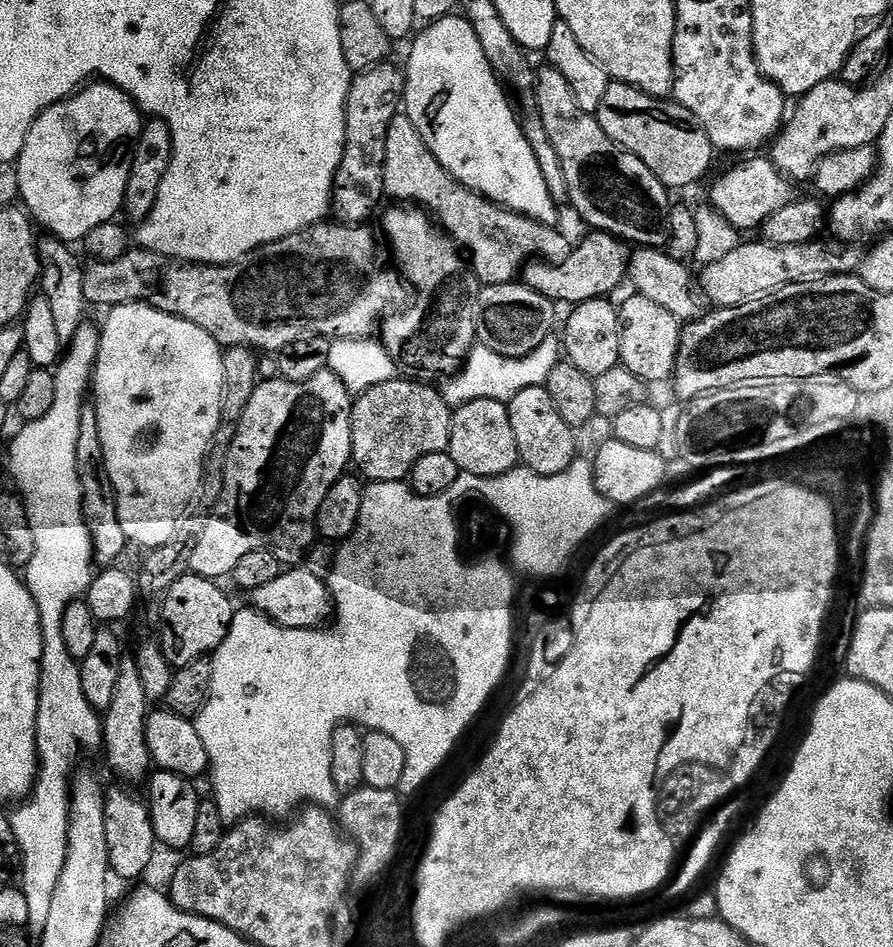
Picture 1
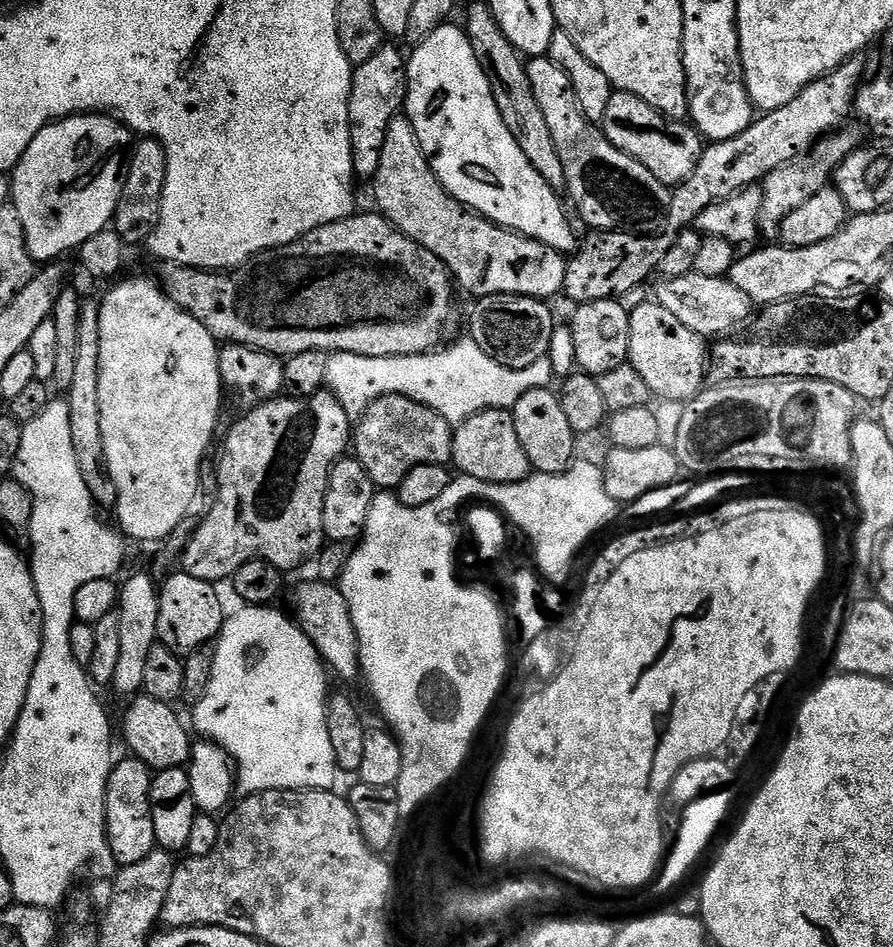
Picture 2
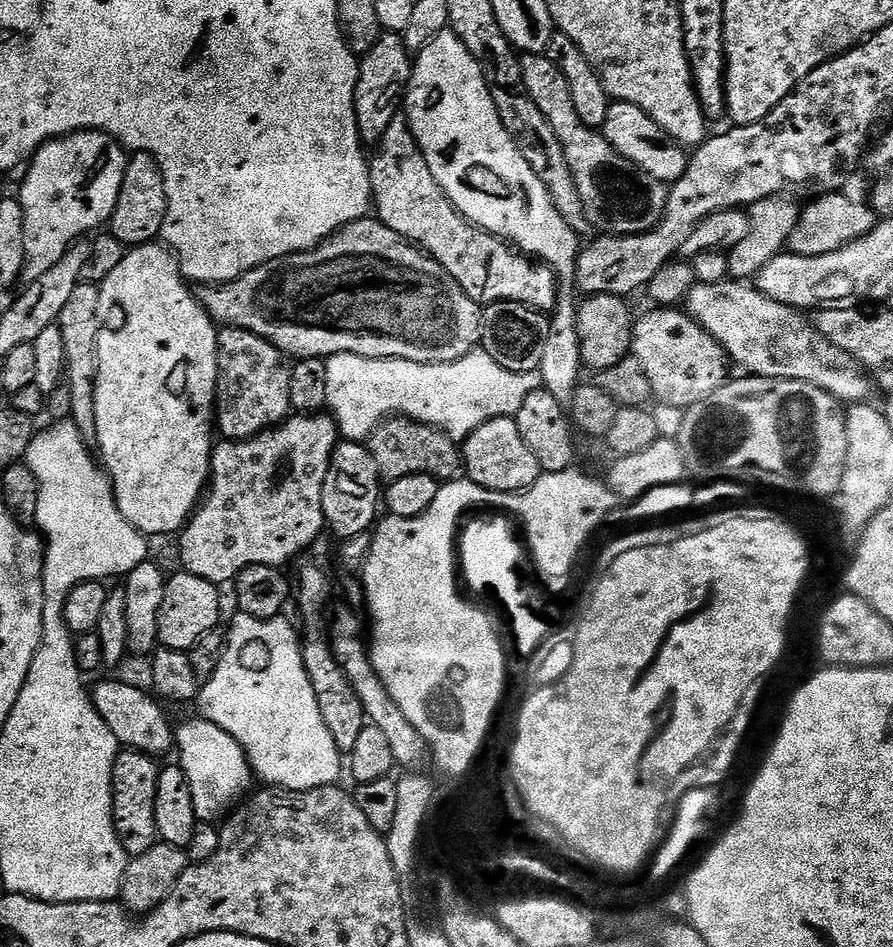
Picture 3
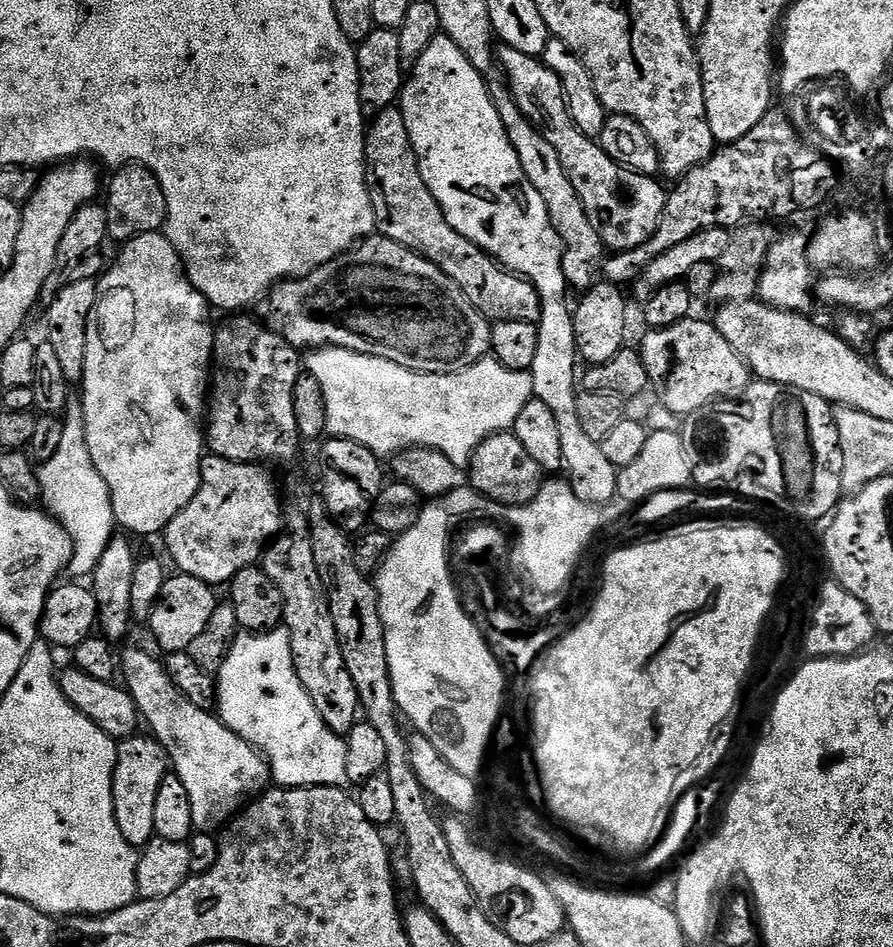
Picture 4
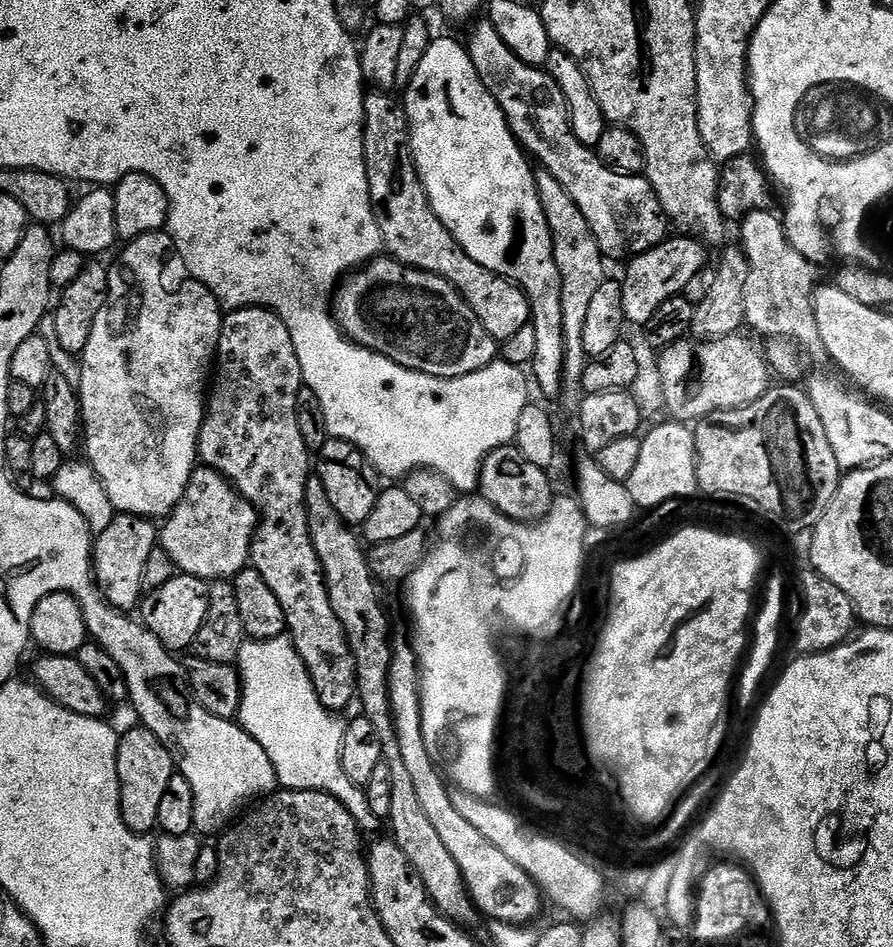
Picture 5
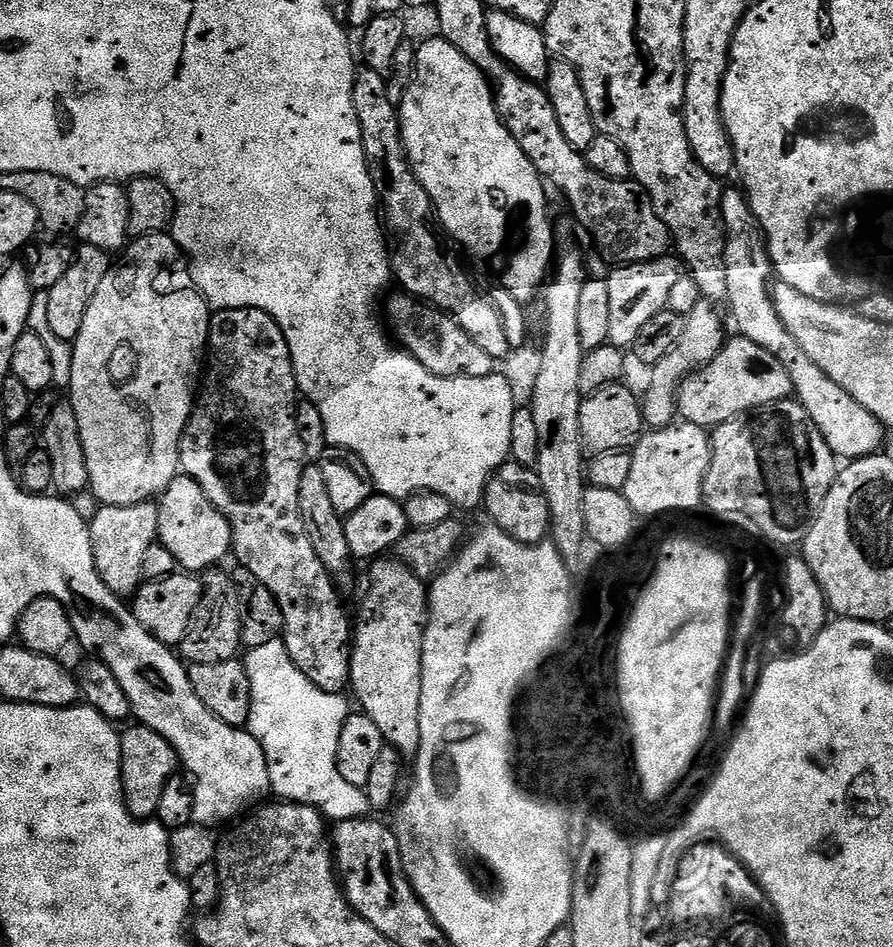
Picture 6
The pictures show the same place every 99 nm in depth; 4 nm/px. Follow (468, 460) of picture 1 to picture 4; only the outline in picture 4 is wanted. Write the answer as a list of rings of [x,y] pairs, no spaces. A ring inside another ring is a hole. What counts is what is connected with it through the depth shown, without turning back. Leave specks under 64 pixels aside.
[[[511,430],[486,438],[486,442],[482,442],[478,450],[474,450],[466,476],[471,487],[481,492],[488,500],[499,504],[529,504],[546,482],[546,474],[540,469],[538,462],[530,458],[522,442],[518,442],[516,433]]]

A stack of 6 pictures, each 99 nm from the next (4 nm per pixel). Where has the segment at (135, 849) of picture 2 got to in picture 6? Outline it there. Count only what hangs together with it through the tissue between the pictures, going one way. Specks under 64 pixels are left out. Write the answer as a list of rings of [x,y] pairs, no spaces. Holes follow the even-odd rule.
[[[139,722],[133,725],[133,728],[120,732],[124,801],[135,820],[150,820],[158,810],[158,801],[162,799],[162,790],[166,790],[166,782],[170,782],[170,778],[177,775],[178,757],[170,742],[162,738],[162,734]]]

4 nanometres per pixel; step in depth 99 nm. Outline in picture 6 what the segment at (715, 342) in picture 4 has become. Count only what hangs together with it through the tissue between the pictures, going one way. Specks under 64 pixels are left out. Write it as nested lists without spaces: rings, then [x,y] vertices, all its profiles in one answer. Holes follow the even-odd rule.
[[[737,335],[735,339],[729,339],[724,349],[709,364],[697,368],[680,384],[676,406],[683,423],[711,430],[722,422],[739,420],[745,414],[755,413],[793,395],[786,366],[782,366],[782,362],[778,362],[778,358],[770,354],[770,350],[762,350],[762,346],[741,335]]]

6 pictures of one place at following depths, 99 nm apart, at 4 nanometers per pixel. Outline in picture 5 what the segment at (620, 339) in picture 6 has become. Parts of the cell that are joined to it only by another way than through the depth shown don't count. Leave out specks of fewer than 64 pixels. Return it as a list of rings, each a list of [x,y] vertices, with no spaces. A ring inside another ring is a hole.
[[[672,234],[654,246],[654,250],[646,250],[646,254],[638,254],[633,260],[627,261],[625,268],[628,269],[622,275],[620,286],[625,321],[632,326],[646,326],[662,302],[670,302],[670,298],[681,295],[690,278],[705,271],[704,263],[708,260],[708,252],[709,249],[699,240],[683,234]]]

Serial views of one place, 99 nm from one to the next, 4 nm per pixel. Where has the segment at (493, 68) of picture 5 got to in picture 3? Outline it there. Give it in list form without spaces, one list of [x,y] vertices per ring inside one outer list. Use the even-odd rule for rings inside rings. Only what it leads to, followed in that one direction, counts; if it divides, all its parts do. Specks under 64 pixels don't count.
[[[521,55],[520,69],[524,85],[534,106],[538,106],[538,110],[542,110],[542,118],[546,118],[546,122],[550,122],[550,130],[554,130],[554,134],[558,134],[558,142],[562,142],[562,150],[566,154],[570,174],[578,186],[578,194],[582,194],[582,206],[593,229],[601,228],[599,230],[601,233],[614,236],[634,236],[638,232],[652,231],[663,220],[664,210],[668,207],[666,185],[650,178],[650,174],[646,174],[641,168],[619,156],[614,150],[614,146],[610,146],[610,142],[606,142],[603,134],[597,129],[586,126],[582,122],[582,118],[578,118],[578,110],[574,110],[574,98],[570,98],[570,86],[566,82],[562,70],[558,70],[558,66],[554,62],[550,62],[547,55]]]

